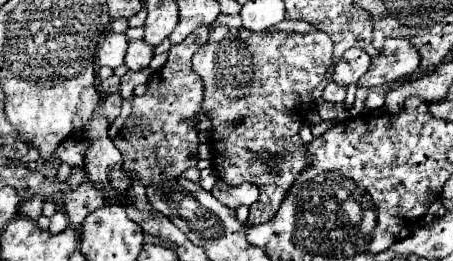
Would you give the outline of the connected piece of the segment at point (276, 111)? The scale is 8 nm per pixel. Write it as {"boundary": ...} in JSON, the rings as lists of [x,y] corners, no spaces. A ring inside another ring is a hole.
{"boundary":[[[213,24],[209,40],[193,56],[193,70],[205,82],[203,112],[213,122],[217,176],[227,184],[253,182],[259,188],[259,200],[249,206],[249,226],[265,224],[277,214],[293,180],[307,166],[299,128],[315,106],[311,90],[325,78],[331,52],[331,38],[317,28],[307,34],[255,34]]]}

